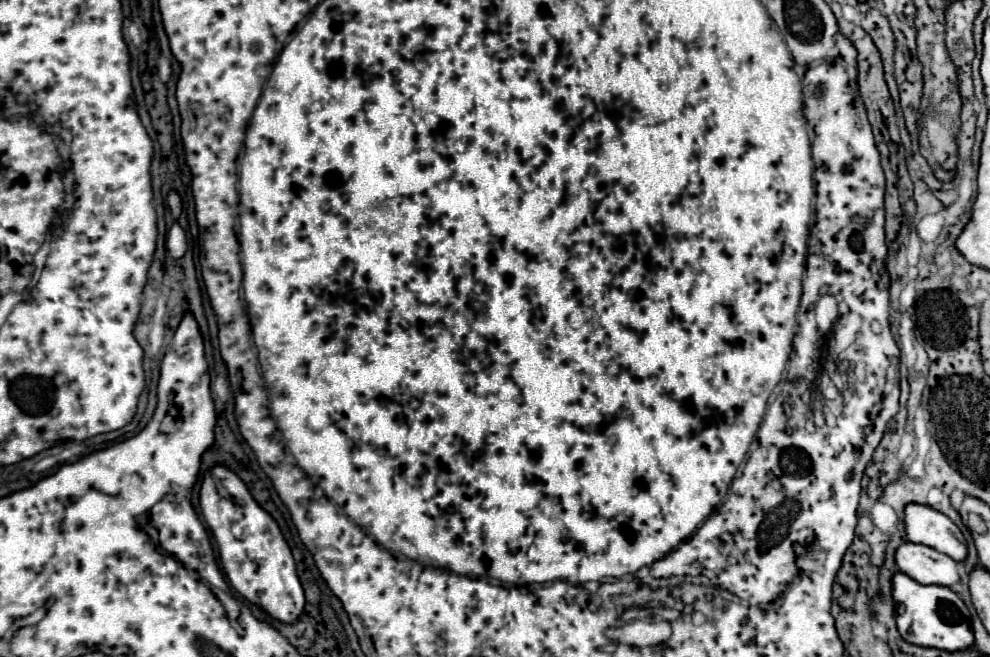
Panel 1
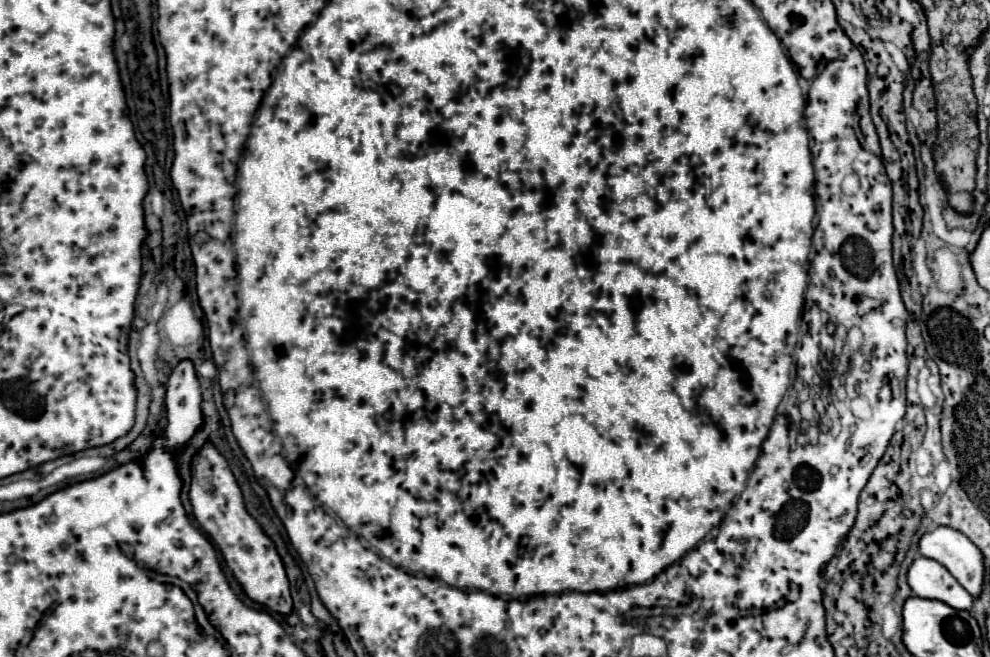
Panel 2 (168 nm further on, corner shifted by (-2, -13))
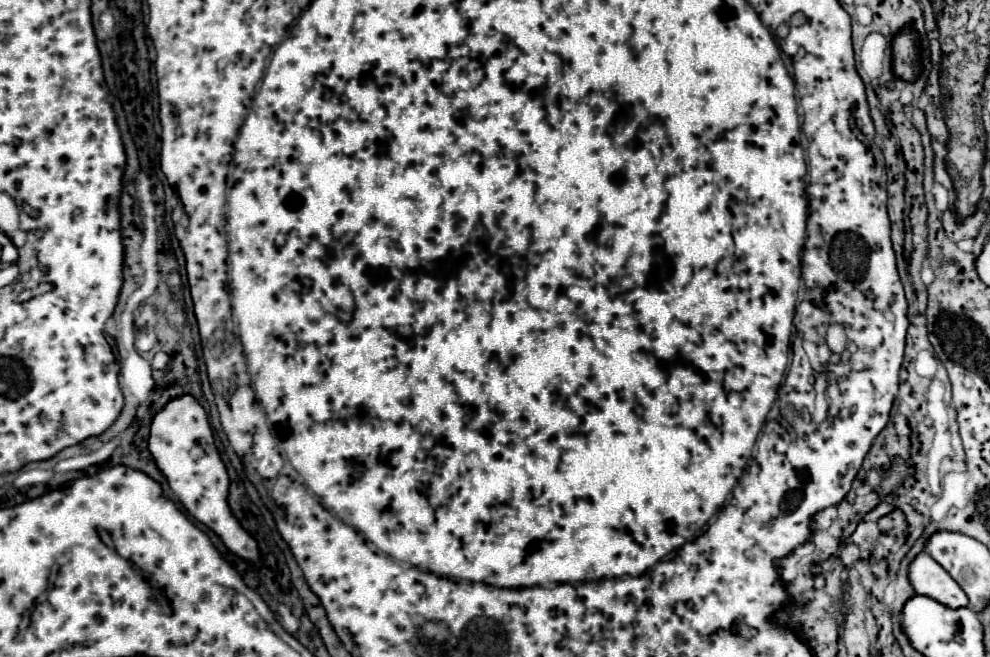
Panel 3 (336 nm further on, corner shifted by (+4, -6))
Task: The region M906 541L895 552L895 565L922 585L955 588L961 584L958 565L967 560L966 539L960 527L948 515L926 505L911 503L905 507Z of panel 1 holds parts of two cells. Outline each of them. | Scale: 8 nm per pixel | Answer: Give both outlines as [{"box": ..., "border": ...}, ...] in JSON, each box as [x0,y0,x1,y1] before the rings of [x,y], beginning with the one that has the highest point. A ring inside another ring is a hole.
[{"box":[905,503,967,565],"border":[[[911,503],[905,507],[905,524],[907,541],[932,547],[951,557],[957,565],[967,560],[967,540],[948,515],[926,505]]]},{"box":[895,540,961,588],"border":[[[906,540],[895,552],[895,565],[899,572],[922,585],[955,588],[961,584],[956,561],[926,545]]]}]

